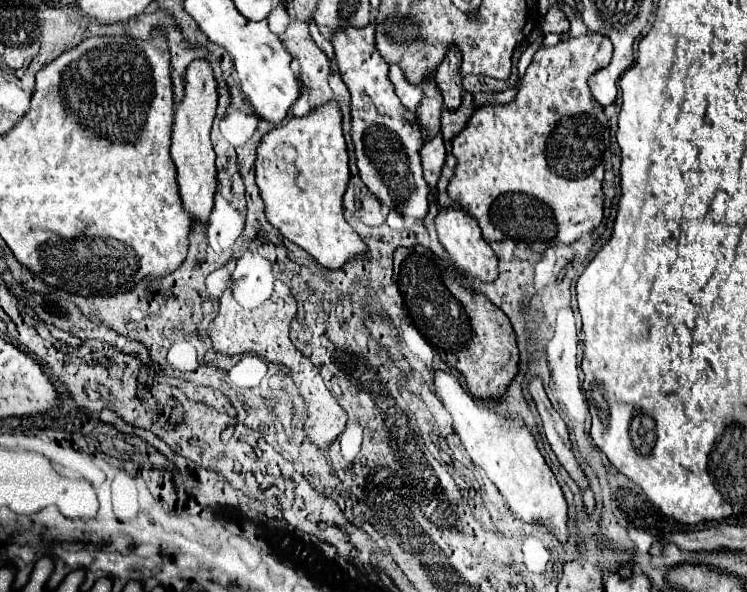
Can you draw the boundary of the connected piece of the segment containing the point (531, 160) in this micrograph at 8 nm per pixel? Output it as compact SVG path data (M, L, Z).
M587 33L583 37L577 39L569 39L569 41L559 41L555 47L541 47L535 55L533 61L525 73L525 79L521 79L519 83L519 91L517 97L511 103L505 105L483 105L479 107L469 123L465 125L465 129L453 139L453 155L457 157L457 171L453 175L453 179L449 181L447 187L447 195L457 201L465 213L469 213L481 227L483 231L483 239L487 243L493 241L505 241L505 239L513 239L515 243L525 243L531 251L535 253L543 253L545 249L559 245L559 243L575 243L583 233L589 233L591 229L595 229L601 219L603 219L603 191L601 191L601 181L603 181L603 153L607 149L609 143L609 125L607 125L607 117L603 113L603 107L599 107L599 103L595 103L595 97L591 95L591 91L587 91L587 79L599 71L601 67L607 67L607 63L611 61L613 55L613 45L607 37L597 35L597 33Z

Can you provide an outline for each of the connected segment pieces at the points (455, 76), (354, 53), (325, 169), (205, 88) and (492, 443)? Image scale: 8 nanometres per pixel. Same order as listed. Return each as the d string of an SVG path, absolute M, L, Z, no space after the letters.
M451 47L445 61L439 65L435 73L435 83L441 89L443 95L443 107L449 111L455 111L461 105L463 85L461 85L461 51L457 47Z
M375 25L365 29L339 29L331 39L339 73L351 93L351 137L363 183L383 205L403 217L425 219L429 211L429 185L423 179L421 155L423 135L415 113L407 111L389 81L389 65L375 47Z
M329 101L305 117L293 117L287 125L267 133L257 149L257 185L265 201L267 221L277 227L289 241L303 247L327 269L339 269L347 259L367 251L361 237L351 229L343 217L343 193L349 183L347 147L341 131L339 103Z
M193 61L187 67L185 99L175 109L175 123L173 123L173 135L171 135L171 157L177 167L177 185L179 185L183 209L199 225L207 225L207 219L213 207L213 197L217 191L215 151L209 139L215 109L217 109L217 83L213 77L213 69L207 61Z
M437 371L433 385L437 387L437 397L453 417L453 427L461 439L461 445L467 449L471 461L495 483L509 509L525 523L545 525L557 537L557 541L565 545L569 539L567 501L529 429L517 419L505 419L487 407L481 407L481 403L469 397L459 381L449 373Z

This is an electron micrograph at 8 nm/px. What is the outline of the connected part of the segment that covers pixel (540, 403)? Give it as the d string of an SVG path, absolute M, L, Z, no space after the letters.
M539 379L531 381L529 383L529 391L537 403L537 411L543 419L543 431L545 431L545 437L553 449L553 453L557 455L557 459L561 461L561 465L569 471L569 475L577 481L577 485L583 489L583 501L585 501L585 507L587 511L593 511L595 507L595 499L593 499L593 491L589 489L589 483L587 479L583 477L579 465L575 463L575 457L571 453L571 441L569 441L569 433L567 433L567 427L563 423L563 419L553 411L545 391L543 391L543 385Z

